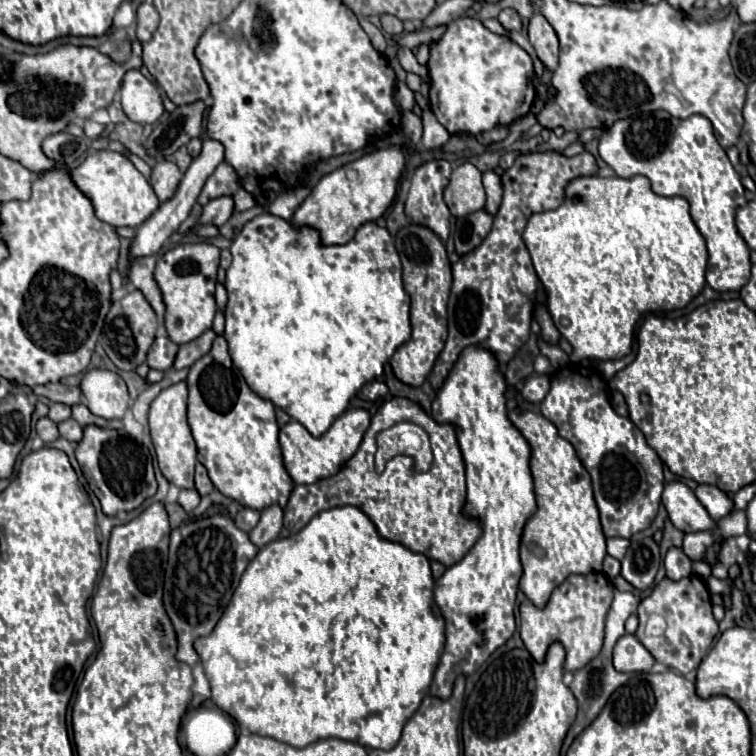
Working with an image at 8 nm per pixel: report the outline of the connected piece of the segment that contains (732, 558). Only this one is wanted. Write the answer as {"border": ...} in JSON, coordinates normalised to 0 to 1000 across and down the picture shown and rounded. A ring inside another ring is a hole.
{"border":[[[984,706],[984,710],[968,710],[958,718],[958,724],[952,726],[952,739],[950,747],[942,750],[942,761],[952,769],[963,766],[963,750],[968,745],[984,745],[987,742],[987,729],[993,716],[993,710]]]}

